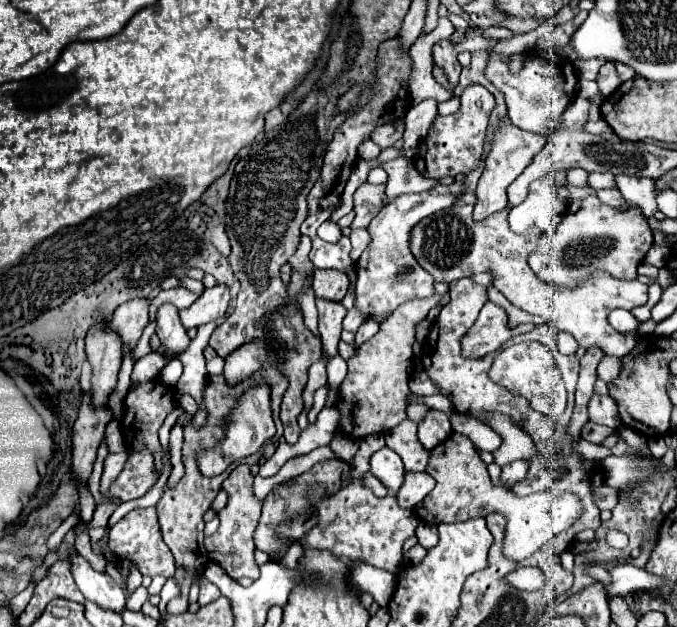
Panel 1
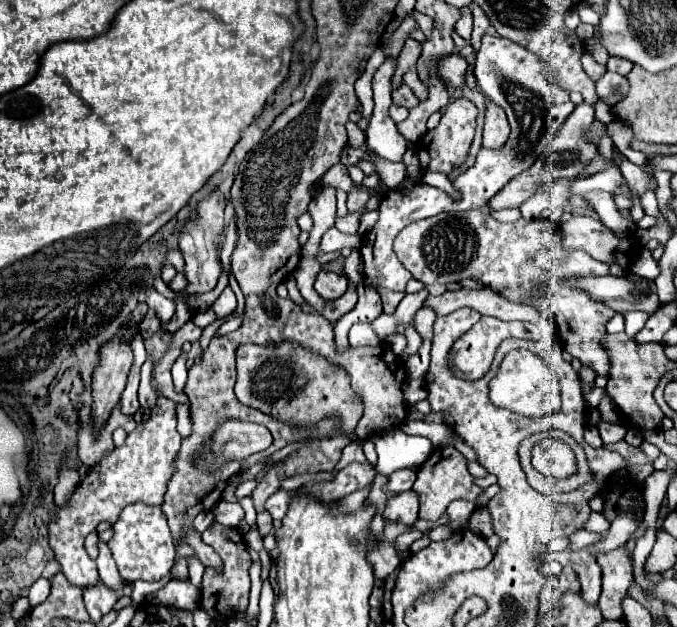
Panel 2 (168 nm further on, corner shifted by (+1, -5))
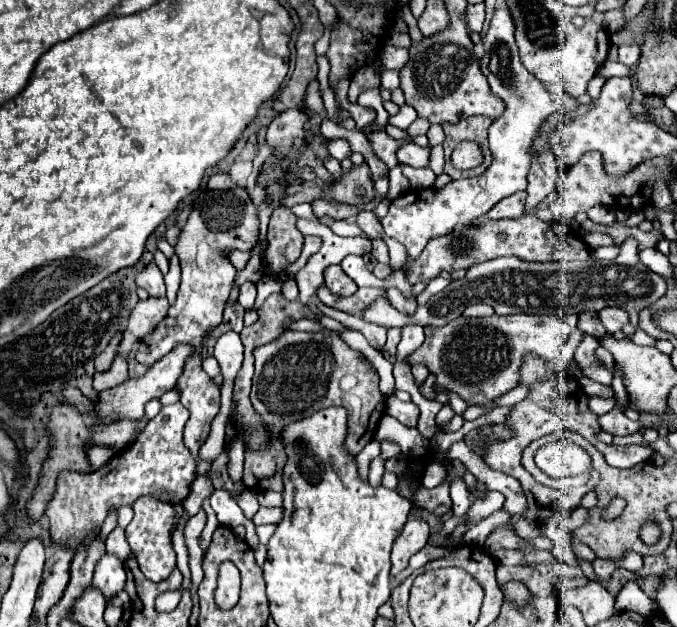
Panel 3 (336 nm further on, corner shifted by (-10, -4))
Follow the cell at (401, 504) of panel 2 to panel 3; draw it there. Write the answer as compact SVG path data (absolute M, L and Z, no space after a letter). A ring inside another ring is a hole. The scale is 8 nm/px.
M422 518L408 520L404 524L402 534L396 538L396 542L392 546L392 570L390 570L390 574L396 576L398 572L402 572L408 566L410 556L416 554L418 550L422 550L426 546L428 538L430 538L430 528Z

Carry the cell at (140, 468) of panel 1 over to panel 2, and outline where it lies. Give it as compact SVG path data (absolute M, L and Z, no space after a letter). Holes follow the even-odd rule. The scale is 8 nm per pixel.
M159 397L149 421L137 425L121 447L115 447L109 457L89 469L87 477L77 485L67 507L57 507L55 519L49 523L49 543L69 583L77 585L79 589L87 589L89 585L97 585L101 581L95 561L91 561L83 549L85 535L95 531L101 521L115 525L125 505L137 501L145 505L163 503L167 481L173 475L173 459L181 445L181 435L177 433L175 423L175 403L167 397Z

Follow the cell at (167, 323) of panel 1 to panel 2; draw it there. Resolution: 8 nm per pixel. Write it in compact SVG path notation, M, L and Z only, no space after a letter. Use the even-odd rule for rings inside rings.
M147 289L147 305L157 313L157 319L161 321L161 325L173 317L175 303L171 299L159 295L155 289Z

